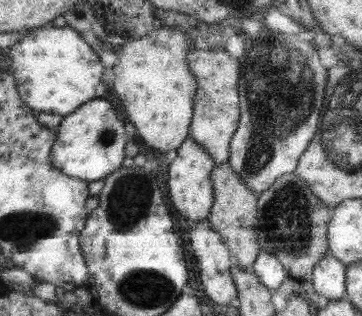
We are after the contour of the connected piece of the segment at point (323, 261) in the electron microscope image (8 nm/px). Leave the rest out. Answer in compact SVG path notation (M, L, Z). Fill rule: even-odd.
M324 255L312 269L311 285L322 300L344 298L346 267L335 258Z

